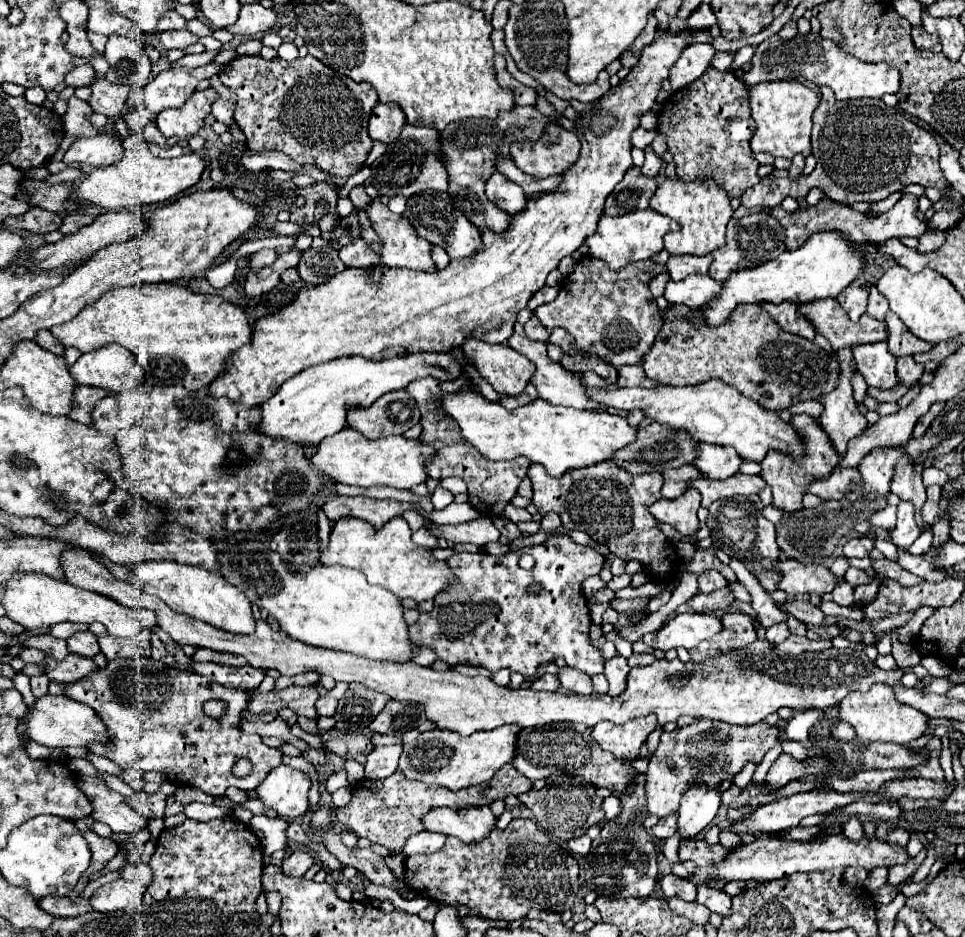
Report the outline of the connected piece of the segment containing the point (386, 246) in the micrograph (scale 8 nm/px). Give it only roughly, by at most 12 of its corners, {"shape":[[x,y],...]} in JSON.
{"shape":[[374,200],[366,212],[388,268],[436,270],[432,244]]}

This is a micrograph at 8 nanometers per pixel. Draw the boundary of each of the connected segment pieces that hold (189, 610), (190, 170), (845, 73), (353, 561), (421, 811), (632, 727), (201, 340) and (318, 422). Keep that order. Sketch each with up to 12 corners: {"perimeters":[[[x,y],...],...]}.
{"perimeters":[[[176,562],[134,566],[136,586],[174,612],[252,634],[248,596]],[[134,106],[124,158],[74,190],[106,210],[164,204],[198,184],[206,160],[156,158],[142,132],[156,114]],[[822,36],[766,38],[744,82],[806,80],[838,100],[900,90],[890,64],[866,64]],[[404,518],[332,526],[324,566],[360,570],[400,600],[456,584]],[[512,764],[452,792],[400,770],[360,780],[336,810],[342,826],[404,848],[434,808],[470,808],[532,790]],[[656,716],[596,724],[592,738],[616,760],[634,760]],[[160,282],[108,290],[52,334],[116,342],[148,382],[208,388],[244,310]],[[452,352],[336,358],[262,404],[260,432],[296,444],[346,428],[416,378],[456,380]]]}

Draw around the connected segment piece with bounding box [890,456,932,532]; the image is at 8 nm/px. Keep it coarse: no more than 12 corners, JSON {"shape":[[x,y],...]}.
{"shape":[[904,456],[892,478],[890,492],[914,504],[920,532],[932,526],[922,518],[926,488],[922,476]]}

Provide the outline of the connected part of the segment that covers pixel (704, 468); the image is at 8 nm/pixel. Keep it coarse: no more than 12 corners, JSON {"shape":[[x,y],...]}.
{"shape":[[700,444],[694,464],[708,478],[740,472],[742,458],[730,446]]}

